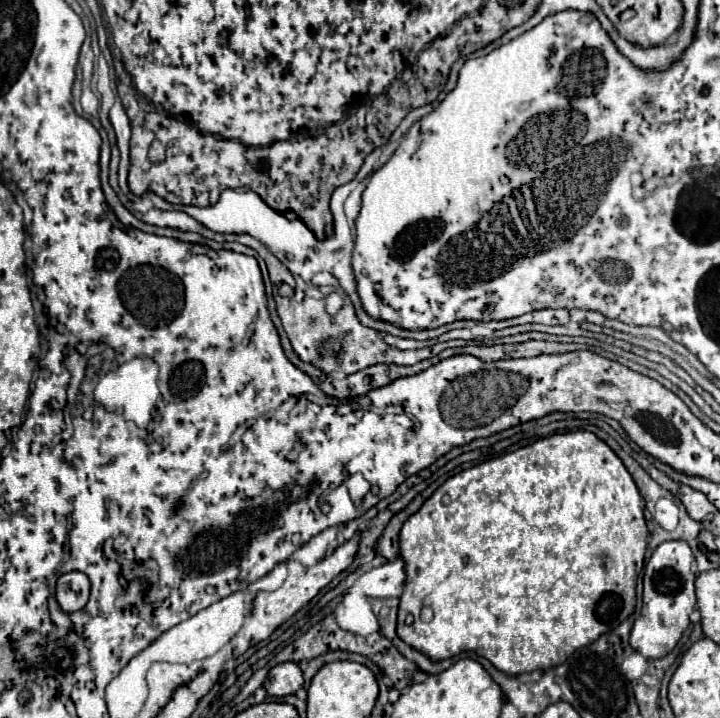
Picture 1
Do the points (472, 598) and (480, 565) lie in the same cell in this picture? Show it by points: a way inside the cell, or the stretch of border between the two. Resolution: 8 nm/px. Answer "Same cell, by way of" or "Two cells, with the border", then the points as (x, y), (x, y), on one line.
Same cell, by way of (480, 582)

